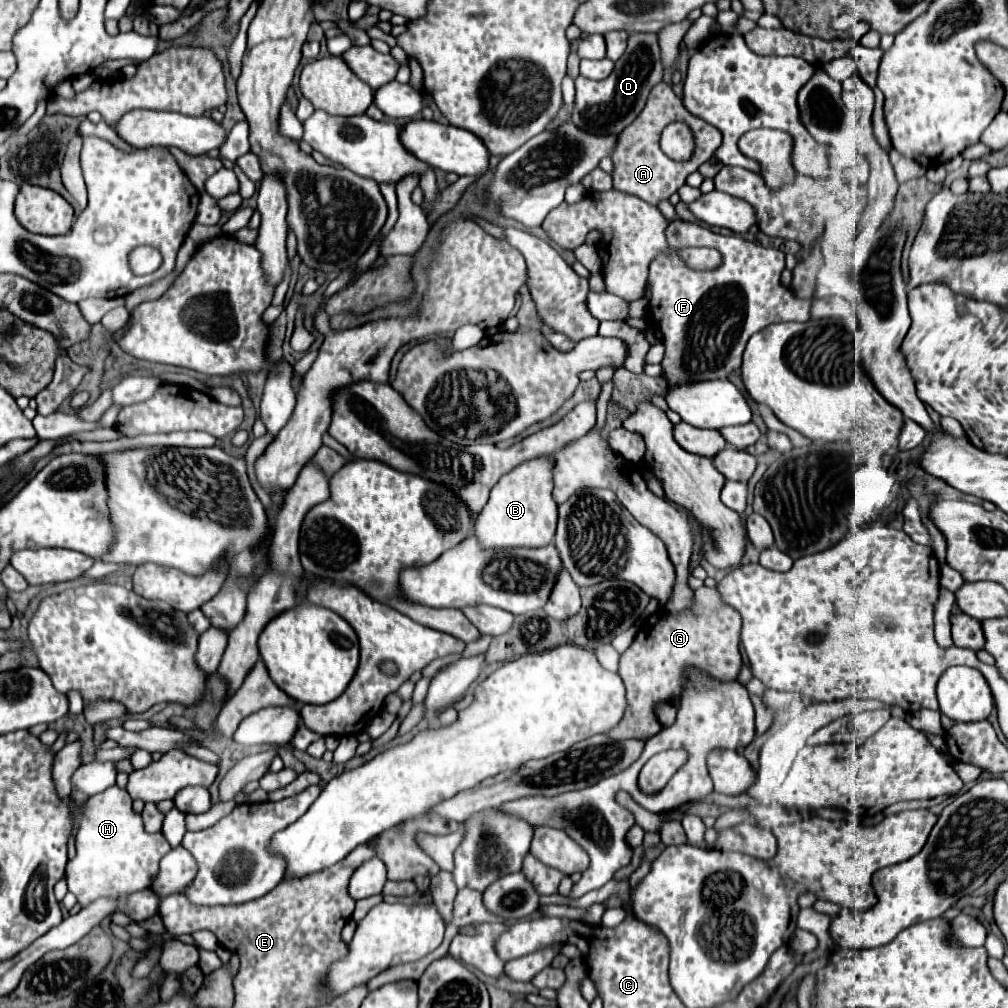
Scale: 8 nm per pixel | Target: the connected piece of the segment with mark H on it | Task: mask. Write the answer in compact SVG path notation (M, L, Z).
M111 786L79 806L77 854L65 868L69 892L77 896L77 902L83 908L97 898L127 900L129 894L151 886L159 872L159 860L169 850L171 846L161 832L149 834L143 828L143 818L133 810L133 798L129 798L129 792Z

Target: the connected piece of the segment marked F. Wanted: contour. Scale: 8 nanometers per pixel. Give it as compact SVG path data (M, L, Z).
M675 220L667 228L667 240L671 248L687 248L687 246L707 246L717 248L723 254L723 264L713 272L695 272L689 270L677 256L659 256L649 266L647 278L647 298L649 298L649 314L653 326L663 334L665 358L663 378L667 380L669 388L681 384L695 384L705 380L723 380L729 378L731 372L739 370L741 356L745 350L747 340L763 330L769 324L777 322L807 322L811 318L811 300L795 296L789 288L781 286L779 276L785 268L785 254L777 248L763 248L761 244L753 244L749 240L737 236L721 236L715 234L699 224Z

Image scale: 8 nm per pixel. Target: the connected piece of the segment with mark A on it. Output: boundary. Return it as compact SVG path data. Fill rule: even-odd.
M659 82L653 88L653 92L649 94L647 106L639 114L639 118L633 120L633 124L629 124L621 132L621 142L617 144L615 152L611 154L611 160L615 164L613 188L627 192L627 194L633 194L633 196L639 196L645 202L659 206L659 202L669 200L669 196L675 194L685 184L687 176L693 174L703 162L707 162L719 146L721 146L721 132L715 126L707 124L705 120L693 116L689 110L685 110L683 102L673 94L671 86L665 82ZM675 120L683 120L695 134L695 154L687 162L673 162L659 148L661 130Z

